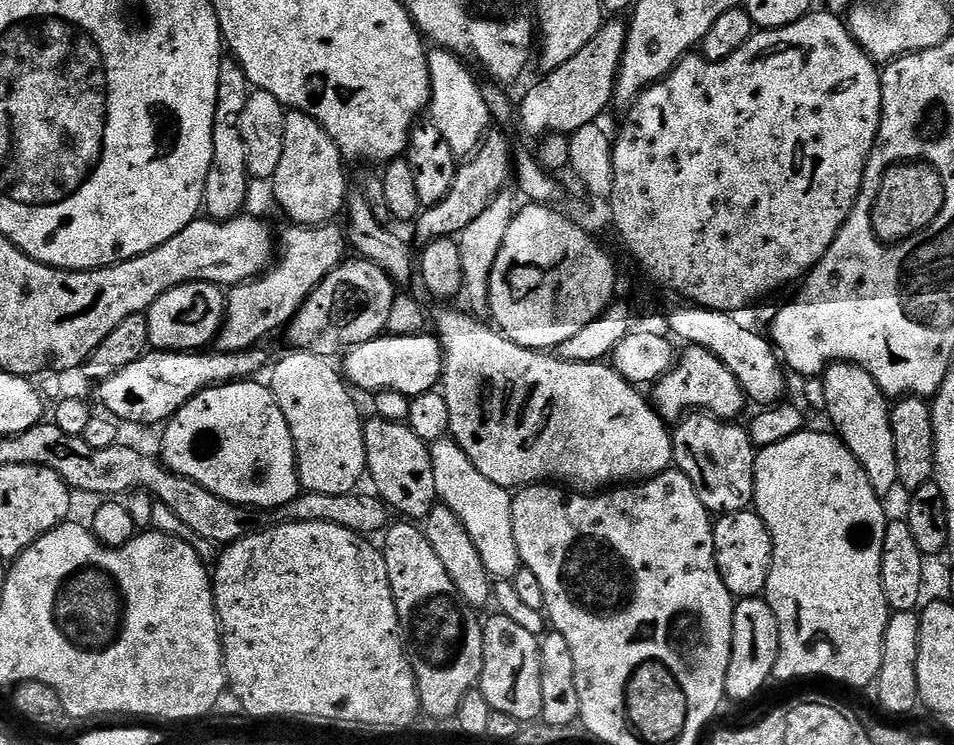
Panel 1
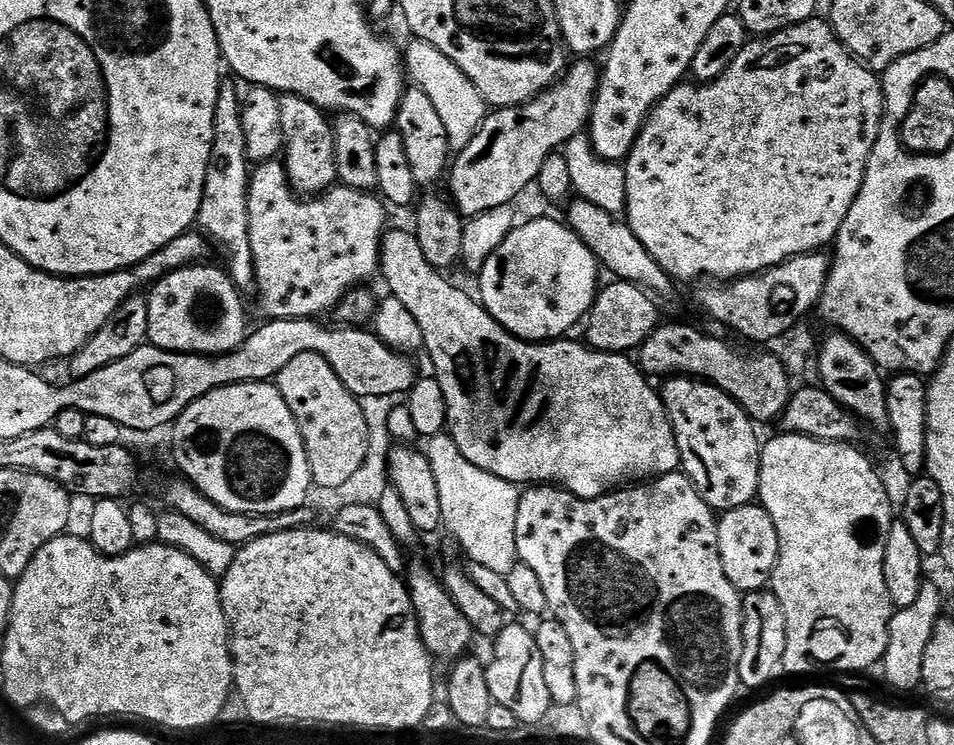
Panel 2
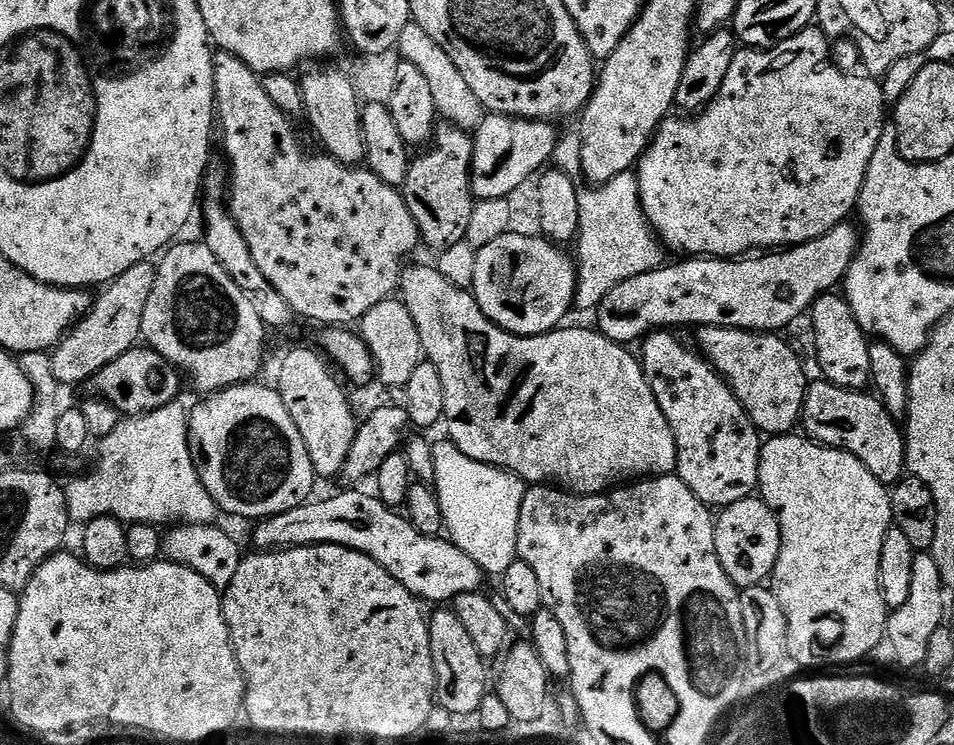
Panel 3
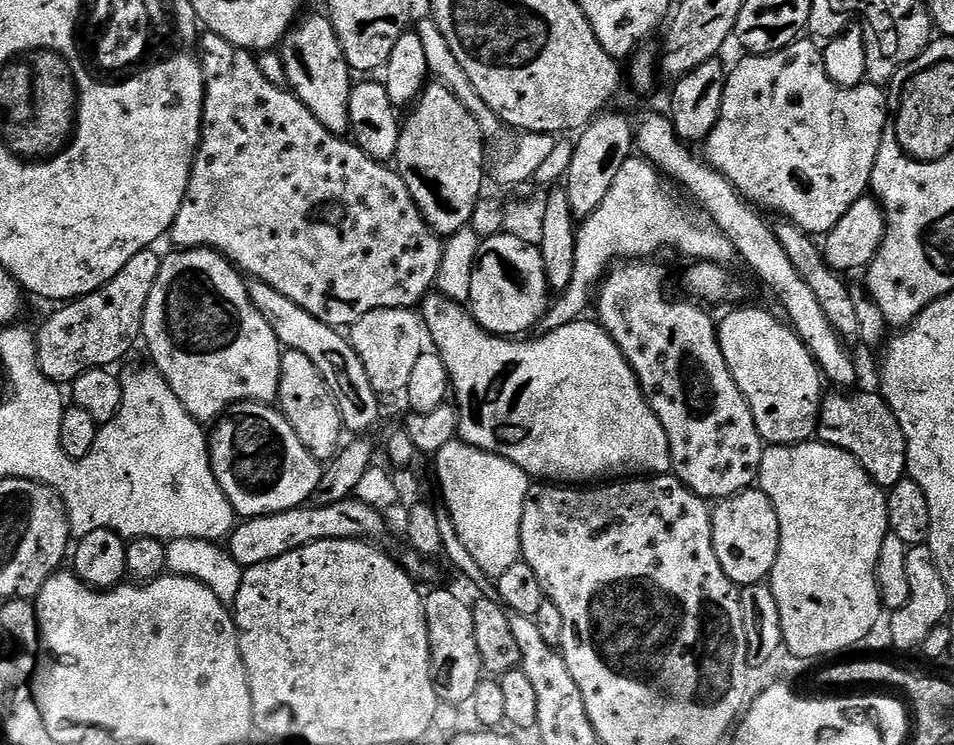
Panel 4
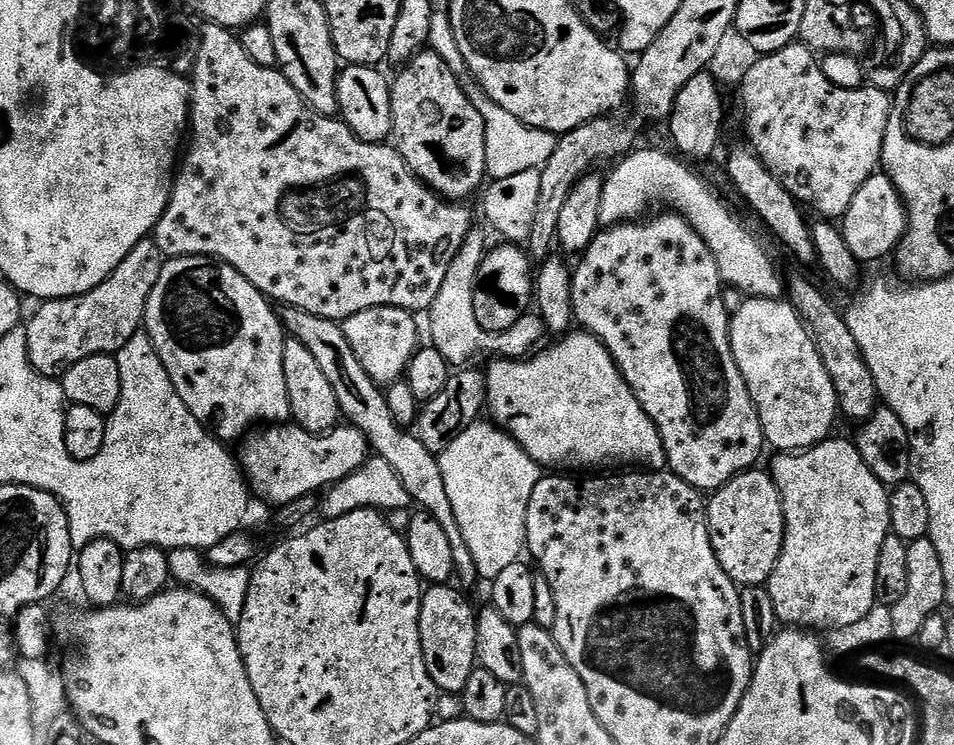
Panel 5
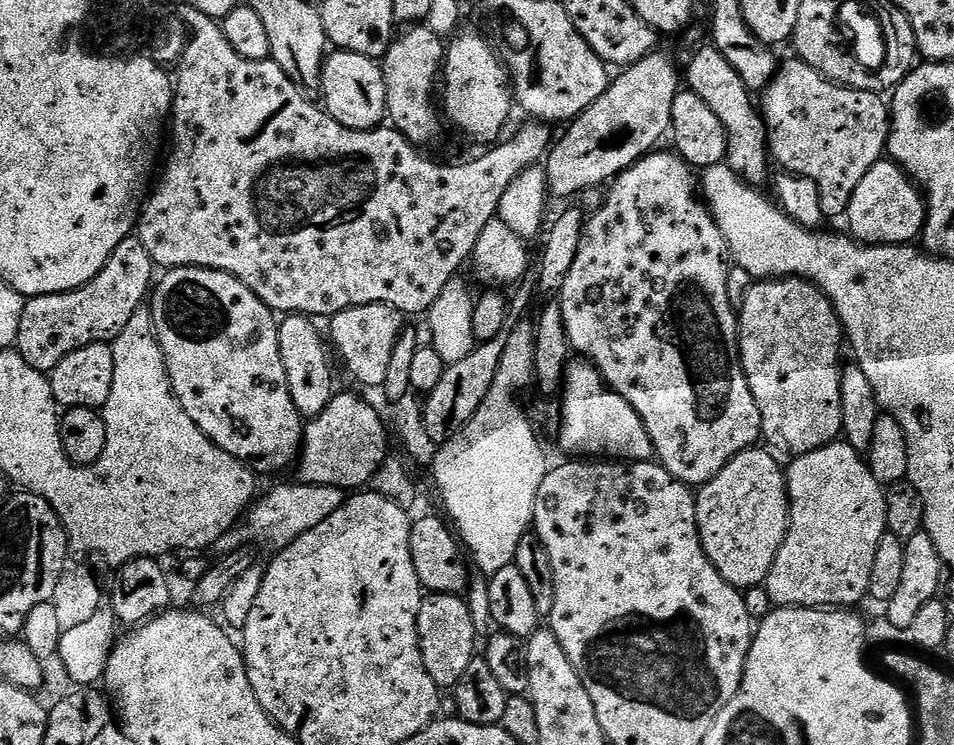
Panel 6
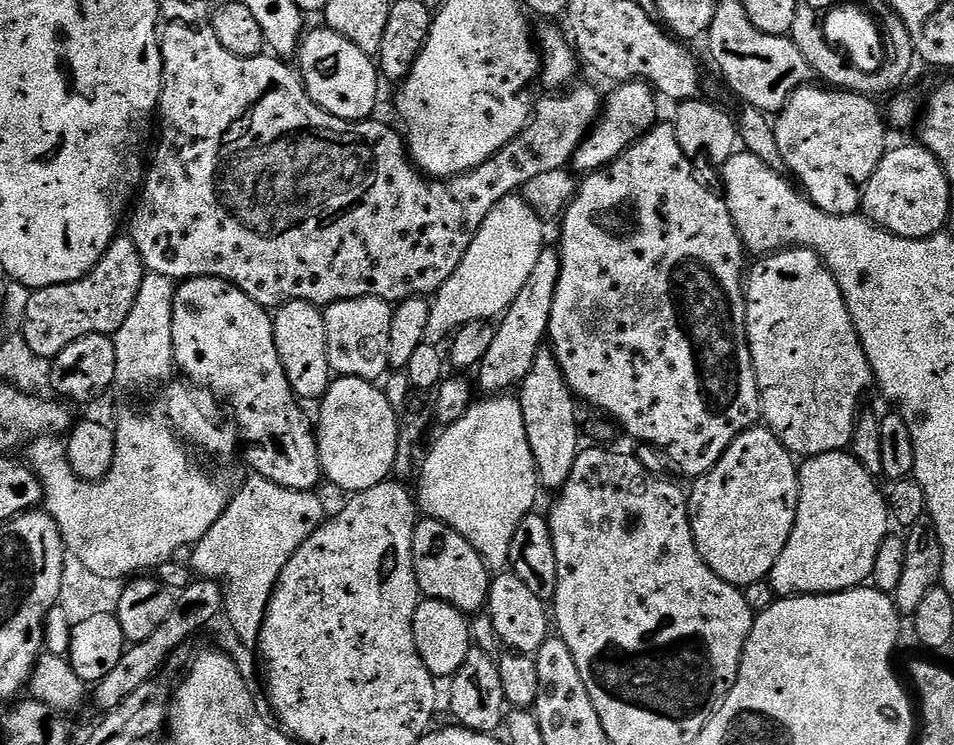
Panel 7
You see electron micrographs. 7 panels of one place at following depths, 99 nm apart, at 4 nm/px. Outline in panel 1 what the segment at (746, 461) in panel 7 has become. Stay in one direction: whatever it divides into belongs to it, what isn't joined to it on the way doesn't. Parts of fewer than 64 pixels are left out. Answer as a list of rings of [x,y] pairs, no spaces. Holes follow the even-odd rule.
[[[755,510],[729,512],[715,521],[712,533],[718,570],[722,574],[722,582],[726,582],[726,590],[730,590],[736,598],[760,596],[772,565],[772,539],[762,518]]]

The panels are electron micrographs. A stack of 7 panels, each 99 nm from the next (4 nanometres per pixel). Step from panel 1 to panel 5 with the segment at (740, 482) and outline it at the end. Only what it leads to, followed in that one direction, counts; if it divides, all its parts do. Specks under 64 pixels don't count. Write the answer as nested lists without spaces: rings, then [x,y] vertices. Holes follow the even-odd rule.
[[[668,210],[665,211],[665,216],[656,216],[653,220],[645,219],[643,222],[625,222],[619,226],[608,226],[603,230],[596,233],[594,242],[590,242],[590,246],[579,257],[580,265],[575,265],[572,274],[572,314],[575,323],[579,325],[583,331],[591,334],[591,336],[597,336],[600,341],[606,346],[606,350],[614,358],[614,362],[618,366],[618,370],[624,375],[624,380],[630,386],[630,390],[634,390],[634,398],[638,398],[638,402],[642,406],[642,410],[646,410],[646,414],[654,422],[654,426],[658,430],[658,434],[662,438],[662,446],[666,450],[666,458],[668,459],[668,468],[678,478],[682,478],[687,482],[691,488],[699,490],[704,494],[711,494],[716,491],[717,488],[726,486],[726,482],[730,482],[730,478],[734,478],[738,474],[755,469],[756,464],[760,460],[760,455],[763,454],[764,448],[766,449],[766,441],[764,438],[764,431],[762,430],[762,422],[758,418],[758,410],[754,406],[754,402],[750,398],[750,390],[746,390],[746,382],[742,378],[742,374],[738,370],[738,362],[734,362],[734,354],[732,353],[732,347],[730,346],[730,330],[728,329],[728,322],[730,319],[730,308],[724,305],[724,296],[720,293],[722,289],[722,281],[720,279],[720,271],[718,270],[718,262],[714,262],[714,254],[710,252],[710,246],[706,246],[706,242],[697,234],[696,231],[688,225],[687,220],[683,216]]]

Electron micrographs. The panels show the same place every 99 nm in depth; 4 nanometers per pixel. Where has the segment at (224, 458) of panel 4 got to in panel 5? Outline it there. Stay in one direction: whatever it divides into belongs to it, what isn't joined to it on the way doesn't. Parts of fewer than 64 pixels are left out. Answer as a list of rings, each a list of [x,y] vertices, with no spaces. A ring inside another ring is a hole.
[[[264,426],[259,430],[249,431],[238,444],[238,463],[251,495],[269,500],[272,506],[290,503],[303,495],[316,494],[331,485],[339,484],[342,478],[354,474],[354,470],[363,466],[370,455],[368,440],[358,429],[351,426],[337,426],[323,436],[315,436],[295,426],[284,427],[288,426]]]

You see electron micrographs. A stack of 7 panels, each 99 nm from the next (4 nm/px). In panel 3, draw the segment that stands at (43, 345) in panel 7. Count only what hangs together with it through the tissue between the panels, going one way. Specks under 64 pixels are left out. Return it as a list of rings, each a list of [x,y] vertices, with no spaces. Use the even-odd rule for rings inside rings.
[[[145,262],[130,266],[126,274],[113,280],[103,289],[101,296],[95,297],[91,312],[51,349],[53,377],[57,385],[84,384],[95,381],[96,375],[110,362],[122,358],[130,349],[137,347],[142,340],[142,314],[146,314],[146,302],[154,291],[156,264]]]

